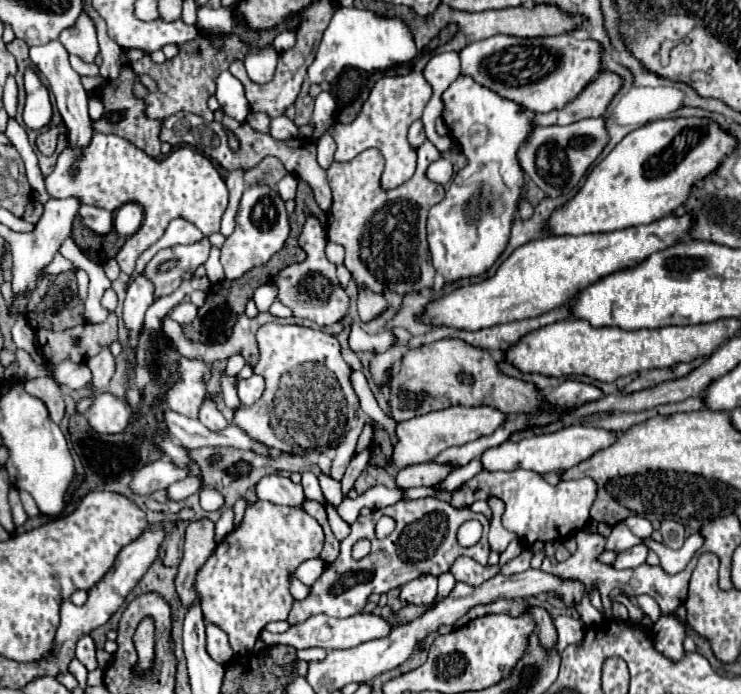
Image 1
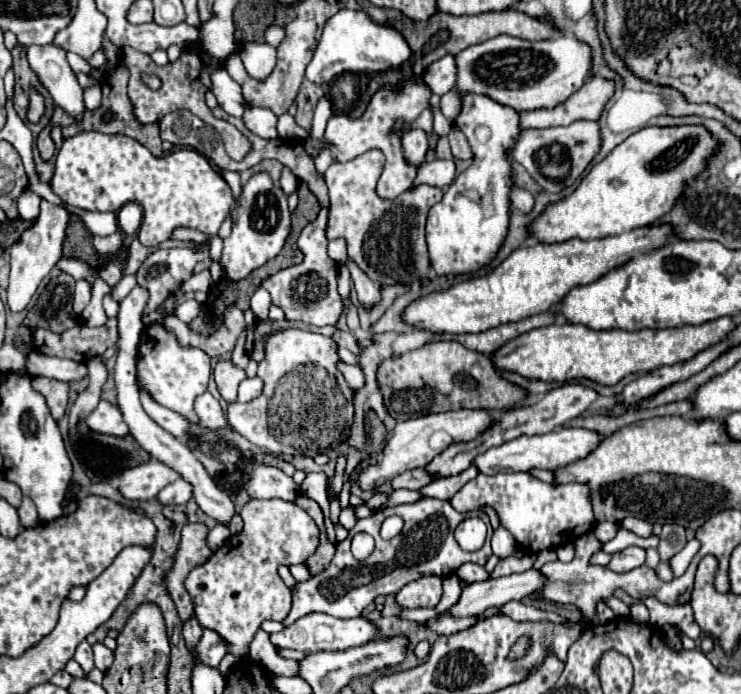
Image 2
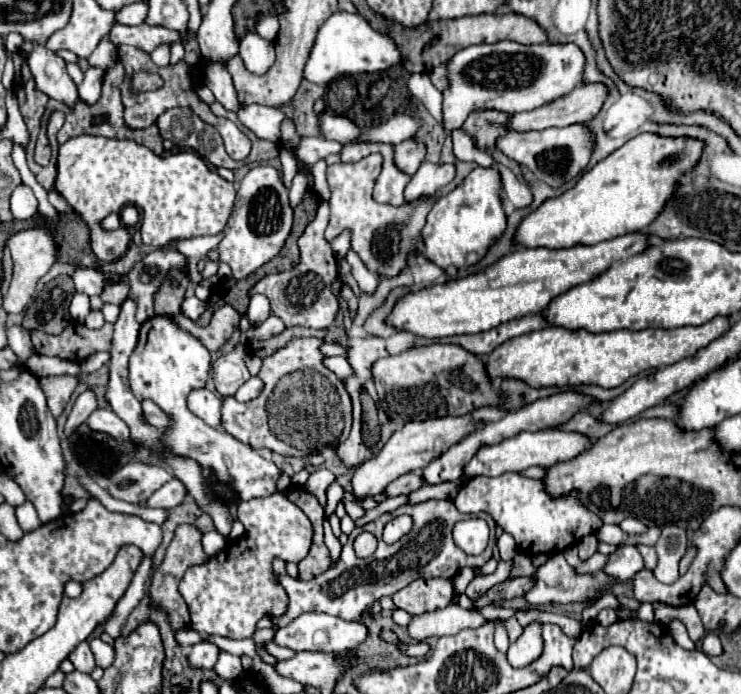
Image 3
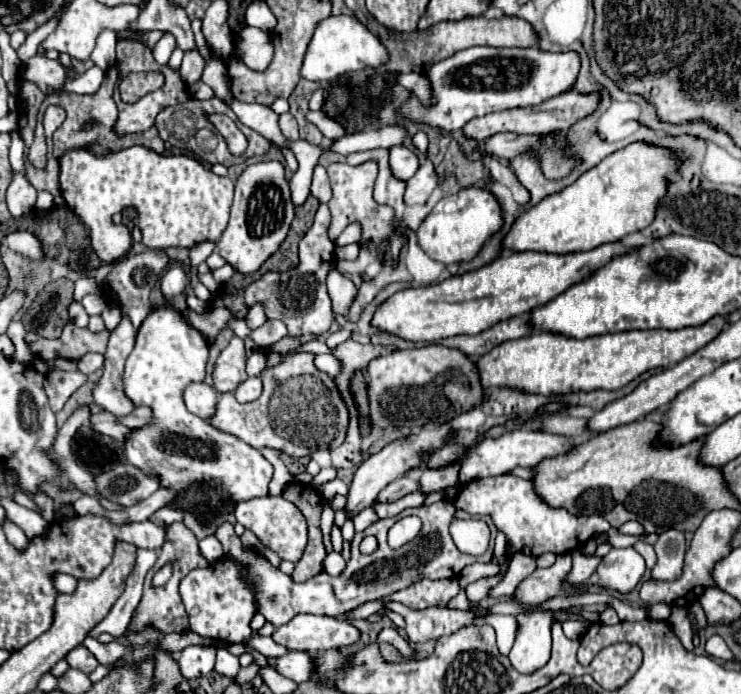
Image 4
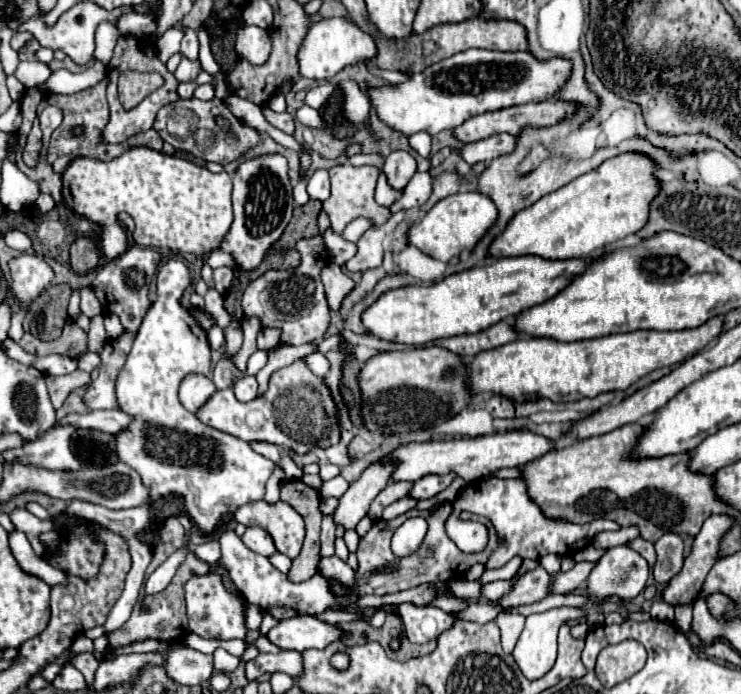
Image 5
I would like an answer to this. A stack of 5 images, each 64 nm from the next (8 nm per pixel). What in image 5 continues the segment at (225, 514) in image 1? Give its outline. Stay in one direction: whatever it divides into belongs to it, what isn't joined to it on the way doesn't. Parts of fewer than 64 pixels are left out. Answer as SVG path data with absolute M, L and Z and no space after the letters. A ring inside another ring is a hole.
M208 540L208 542L200 544L200 546L196 546L194 552L196 552L196 556L200 560L204 560L208 564L214 564L214 562L220 560L220 544L216 540Z

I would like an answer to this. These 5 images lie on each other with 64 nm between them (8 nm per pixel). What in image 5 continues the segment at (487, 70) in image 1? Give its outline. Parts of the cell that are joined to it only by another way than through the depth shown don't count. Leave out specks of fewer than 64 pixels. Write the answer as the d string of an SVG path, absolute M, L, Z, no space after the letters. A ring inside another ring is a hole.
M470 48L438 64L432 64L424 72L410 74L410 80L404 84L370 88L370 98L378 116L394 130L408 136L426 130L434 136L440 130L454 130L470 116L554 98L558 90L568 82L570 74L572 60L568 58L538 60L528 50L500 52Z

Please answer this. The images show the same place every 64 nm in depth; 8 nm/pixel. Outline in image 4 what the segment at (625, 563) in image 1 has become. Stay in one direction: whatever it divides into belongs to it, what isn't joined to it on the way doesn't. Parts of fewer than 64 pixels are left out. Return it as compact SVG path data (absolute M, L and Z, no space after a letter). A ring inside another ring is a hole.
M612 548L598 566L598 584L618 592L630 592L646 572L642 556L634 548Z

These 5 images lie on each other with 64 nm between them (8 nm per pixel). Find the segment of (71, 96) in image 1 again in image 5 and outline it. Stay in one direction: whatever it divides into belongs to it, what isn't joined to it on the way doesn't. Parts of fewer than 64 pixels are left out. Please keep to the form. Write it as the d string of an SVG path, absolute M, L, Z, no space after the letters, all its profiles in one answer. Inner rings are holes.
M32 60L32 62L20 62L16 74L14 74L24 86L32 88L32 86L44 86L46 80L52 76L52 68L40 60Z

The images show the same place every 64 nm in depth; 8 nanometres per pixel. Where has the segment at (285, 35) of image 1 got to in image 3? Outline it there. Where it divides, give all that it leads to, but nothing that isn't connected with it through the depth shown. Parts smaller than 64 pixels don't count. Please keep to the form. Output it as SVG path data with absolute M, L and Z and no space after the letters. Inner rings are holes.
M260 16L258 18L258 24L256 24L256 30L258 34L268 40L268 42L274 42L278 32L280 32L280 24L278 24L278 18L276 16Z

